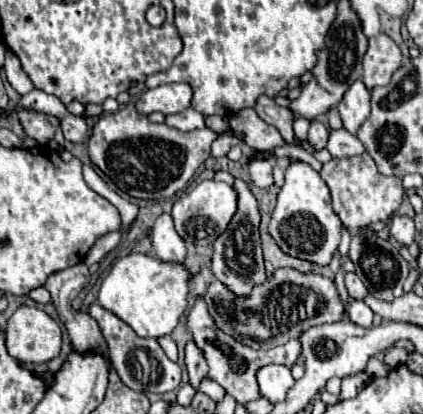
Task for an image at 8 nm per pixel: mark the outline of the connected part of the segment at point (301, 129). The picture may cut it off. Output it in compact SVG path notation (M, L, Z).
M299 116L299 118L295 120L295 124L293 124L293 130L295 130L295 140L297 140L297 144L299 144L301 140L305 140L305 138L307 138L309 120L307 120L307 118L303 118L303 116Z

